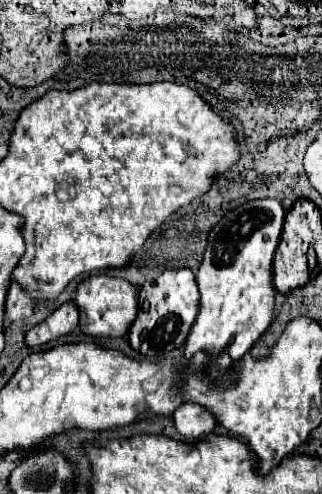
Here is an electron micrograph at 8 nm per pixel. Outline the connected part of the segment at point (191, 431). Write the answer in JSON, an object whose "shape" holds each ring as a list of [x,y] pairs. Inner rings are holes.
{"shape":[[[194,402],[178,406],[178,410],[174,410],[172,418],[174,418],[178,432],[188,440],[202,438],[202,436],[210,434],[216,426],[214,416],[204,406],[198,406]]]}

